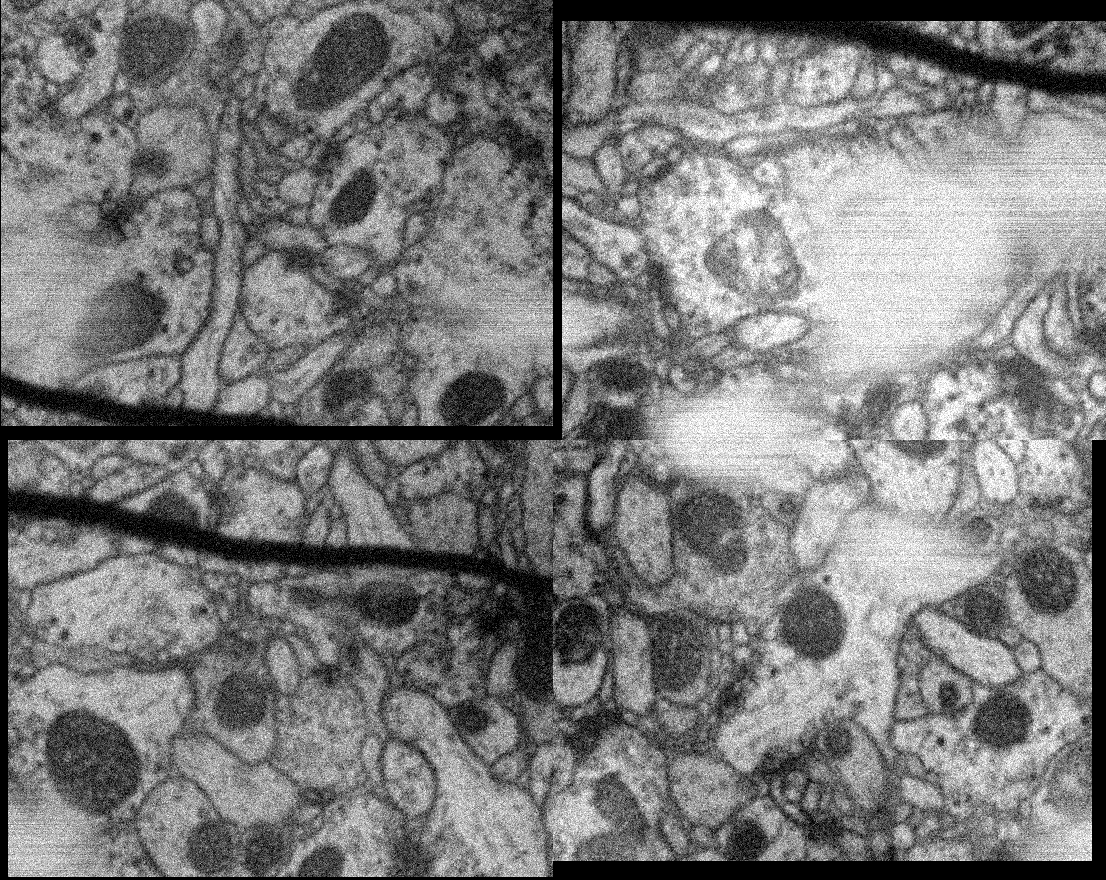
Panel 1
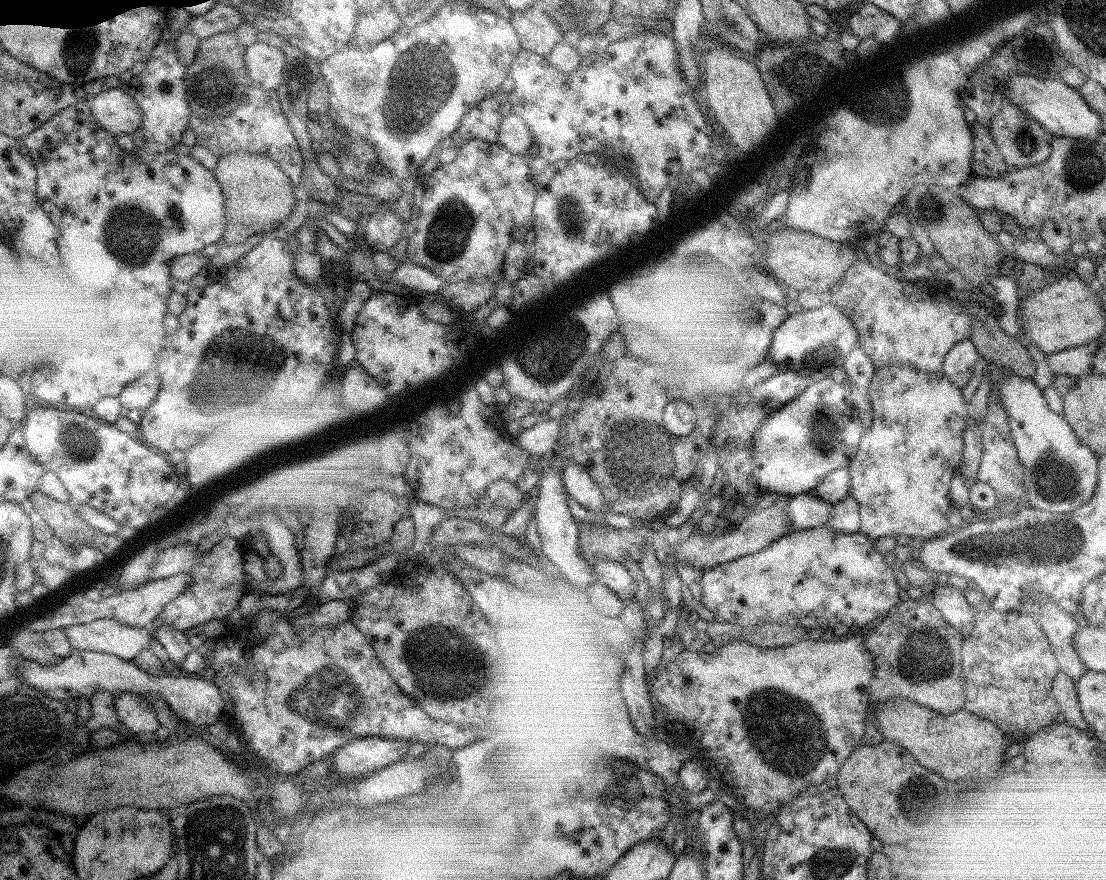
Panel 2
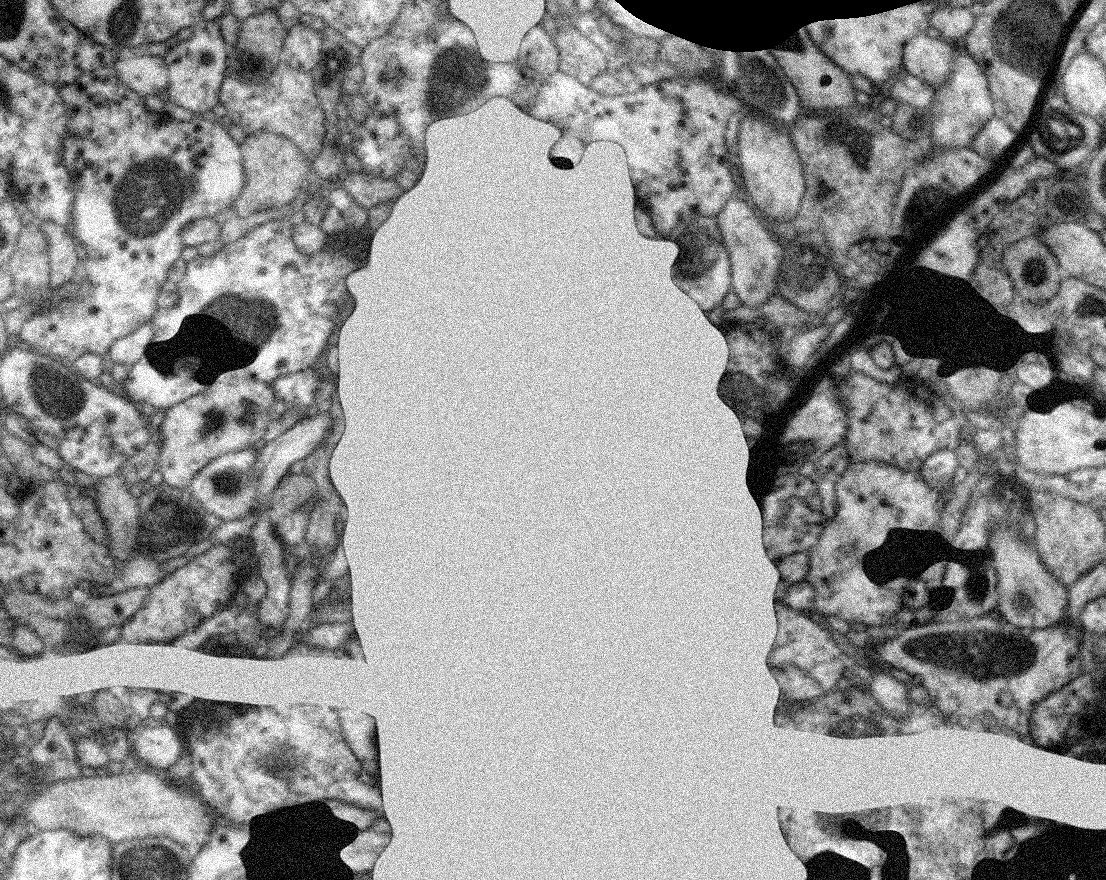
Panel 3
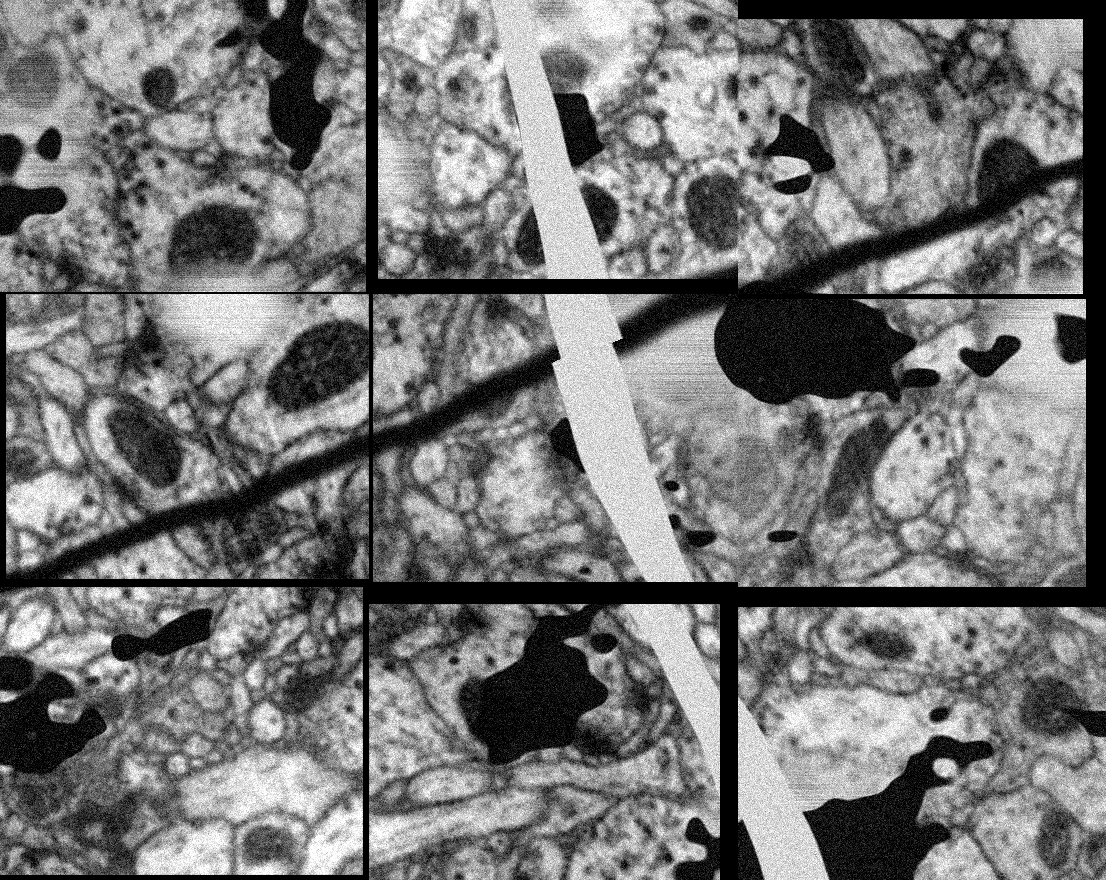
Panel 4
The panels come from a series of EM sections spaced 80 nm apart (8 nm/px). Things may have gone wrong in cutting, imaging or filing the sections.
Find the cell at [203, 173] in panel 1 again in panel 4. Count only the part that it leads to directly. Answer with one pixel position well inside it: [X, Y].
[341, 211]

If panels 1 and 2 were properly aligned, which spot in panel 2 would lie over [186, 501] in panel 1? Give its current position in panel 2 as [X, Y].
[839, 405]

